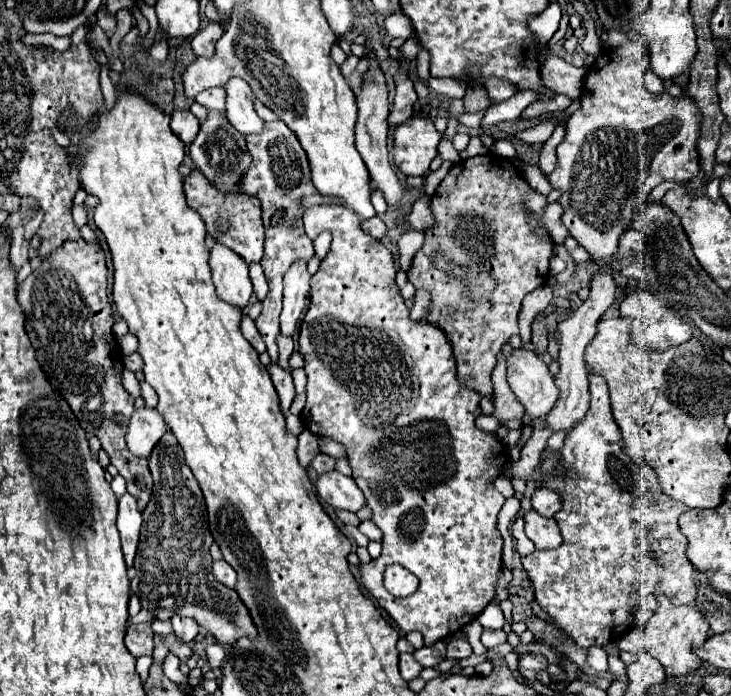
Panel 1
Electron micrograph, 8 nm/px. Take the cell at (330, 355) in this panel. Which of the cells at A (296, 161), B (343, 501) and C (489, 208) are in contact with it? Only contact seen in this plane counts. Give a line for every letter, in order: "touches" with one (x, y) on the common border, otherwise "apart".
A: touches (309, 207)
B: touches (359, 489)
C: touches (453, 357)

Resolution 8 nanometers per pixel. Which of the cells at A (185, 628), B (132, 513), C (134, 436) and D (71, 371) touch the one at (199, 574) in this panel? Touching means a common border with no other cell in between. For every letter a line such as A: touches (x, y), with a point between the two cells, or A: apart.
A: touches (187, 617)
B: touches (139, 538)
C: touches (157, 443)
D: touches (152, 484)

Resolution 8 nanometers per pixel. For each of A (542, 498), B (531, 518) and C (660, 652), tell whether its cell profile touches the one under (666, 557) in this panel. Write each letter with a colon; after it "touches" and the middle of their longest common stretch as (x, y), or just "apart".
A: touches (559, 497)
B: touches (533, 541)
C: touches (677, 605)

